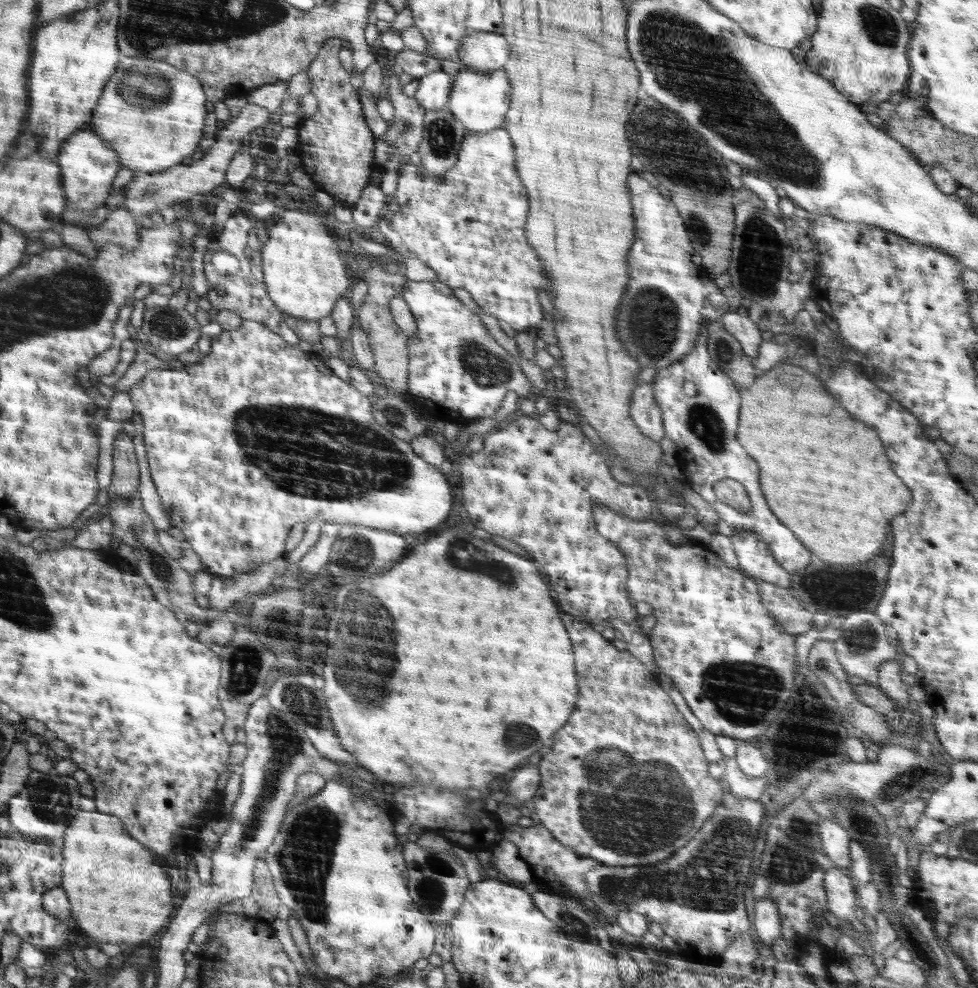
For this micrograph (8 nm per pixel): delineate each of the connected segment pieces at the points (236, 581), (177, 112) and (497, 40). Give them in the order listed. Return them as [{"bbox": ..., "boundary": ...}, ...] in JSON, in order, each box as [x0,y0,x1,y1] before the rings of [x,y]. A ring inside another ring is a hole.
[{"bbox":[207,557,289,614],"boundary":[[[287,557],[275,558],[260,568],[235,577],[214,576],[207,592],[208,609],[217,614],[229,613],[237,600],[267,592],[271,582],[282,577],[289,563]]]},{"bbox":[93,55,206,173],"boundary":[[[122,55],[122,66],[117,67],[118,74],[110,77],[98,110],[93,110],[93,127],[112,143],[122,166],[157,173],[194,154],[206,122],[206,94],[200,79],[169,62],[146,57]]]},{"bbox":[457,31,510,72],"boundary":[[[482,31],[462,38],[457,60],[468,70],[489,72],[503,69],[510,53],[510,45],[502,33]]]}]

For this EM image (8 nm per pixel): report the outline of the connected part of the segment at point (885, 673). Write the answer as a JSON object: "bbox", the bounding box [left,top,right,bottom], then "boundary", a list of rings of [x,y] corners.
{"bbox":[878,659,911,706],"boundary":[[[895,659],[887,660],[879,666],[878,686],[883,690],[883,693],[890,697],[895,706],[910,706],[911,696],[908,694],[909,685],[902,682],[900,661]]]}

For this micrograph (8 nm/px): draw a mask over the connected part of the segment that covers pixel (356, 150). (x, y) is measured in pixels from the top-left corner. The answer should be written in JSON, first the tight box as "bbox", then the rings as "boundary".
{"bbox":[295,38,374,206],"boundary":[[[338,38],[326,41],[316,60],[307,67],[311,84],[309,94],[316,97],[317,111],[298,123],[298,142],[295,152],[302,159],[301,165],[316,183],[317,190],[327,192],[335,202],[354,206],[370,182],[374,136],[368,120],[364,120],[358,92],[350,84],[348,72],[340,66],[338,50],[342,42]]]}

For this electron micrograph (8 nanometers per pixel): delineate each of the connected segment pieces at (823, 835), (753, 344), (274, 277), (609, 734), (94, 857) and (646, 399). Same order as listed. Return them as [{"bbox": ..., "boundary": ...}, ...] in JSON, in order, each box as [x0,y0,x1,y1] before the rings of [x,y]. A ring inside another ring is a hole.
[{"bbox":[818,817,850,874],"boundary":[[[820,817],[819,826],[818,831],[820,831],[820,839],[822,839],[823,853],[833,862],[834,866],[842,868],[847,874],[847,868],[850,864],[850,835],[836,821]]]},{"bbox":[720,309,763,362],"boundary":[[[731,309],[722,315],[720,323],[741,344],[746,357],[750,357],[754,362],[754,359],[758,357],[760,345],[763,343],[757,324]]]},{"bbox":[261,210,348,321],"boundary":[[[284,210],[280,212],[278,221],[269,231],[268,240],[263,243],[261,257],[263,262],[264,285],[270,300],[284,316],[292,316],[306,321],[320,321],[322,318],[331,317],[334,306],[346,296],[348,288],[348,272],[342,264],[338,254],[338,246],[330,232],[322,224],[318,216],[306,210]]]},{"bbox":[531,614,723,867],"boundary":[[[562,614],[562,622],[564,622],[566,632],[572,640],[572,650],[574,650],[574,658],[576,658],[580,698],[578,698],[576,710],[572,714],[572,724],[580,724],[580,726],[562,726],[558,730],[558,734],[554,734],[552,752],[544,754],[537,765],[538,772],[540,772],[540,785],[531,803],[534,804],[534,810],[536,810],[541,824],[554,835],[554,839],[580,855],[593,858],[603,865],[615,867],[637,867],[662,862],[690,842],[690,838],[676,838],[676,836],[694,836],[700,830],[700,826],[718,809],[718,805],[723,800],[722,783],[710,776],[709,762],[703,753],[700,739],[683,714],[678,712],[670,695],[666,694],[666,691],[658,684],[659,674],[651,671],[626,649],[618,649],[609,640],[598,634],[598,631],[594,630],[589,623],[582,622],[573,616],[568,616],[568,614]],[[604,750],[610,750],[612,756],[602,756]]]},{"bbox":[61,812,174,946],"boundary":[[[78,812],[61,839],[66,846],[66,886],[61,887],[70,894],[70,902],[74,902],[74,920],[86,934],[98,942],[126,942],[130,946],[150,940],[168,924],[170,912],[174,910],[174,896],[168,876],[154,864],[150,850],[136,842],[126,829],[125,823],[114,815]]]},{"bbox":[629,382,665,443],"boundary":[[[651,382],[639,383],[630,397],[629,413],[632,422],[642,431],[642,434],[660,443],[665,436],[662,425],[664,417],[661,406],[656,404],[652,394]]]}]

